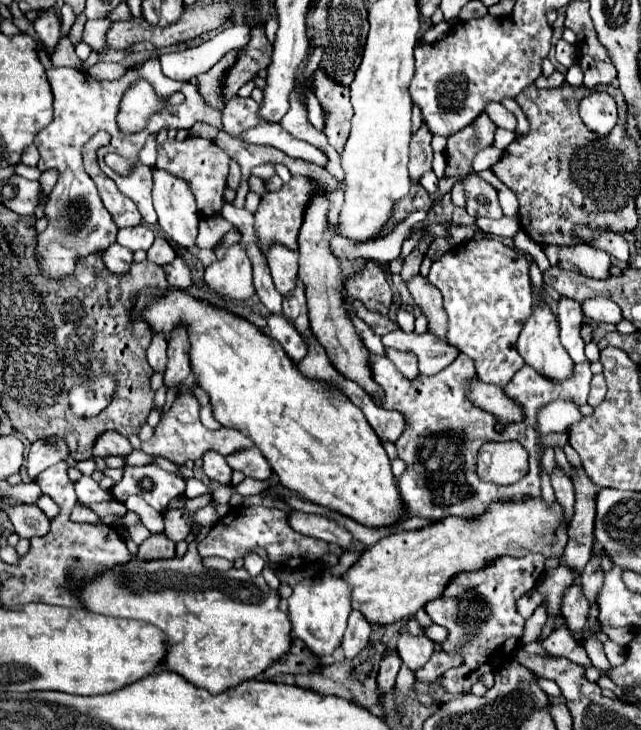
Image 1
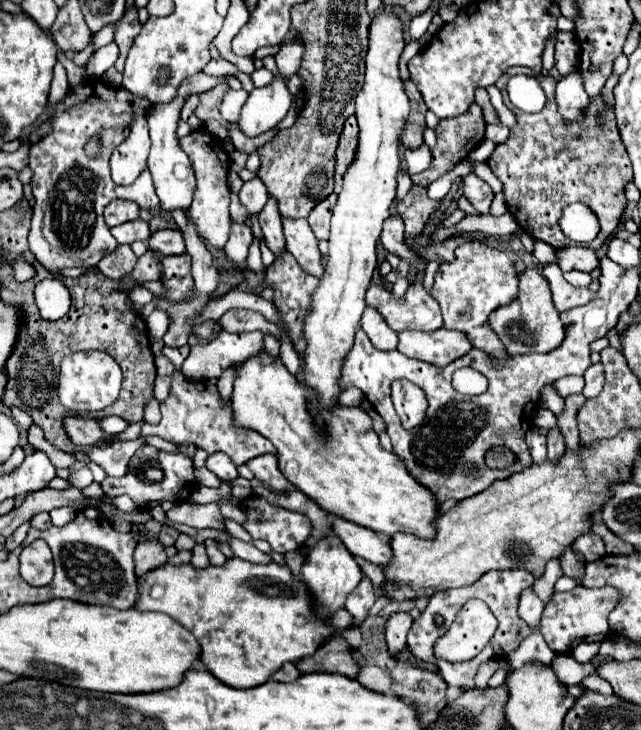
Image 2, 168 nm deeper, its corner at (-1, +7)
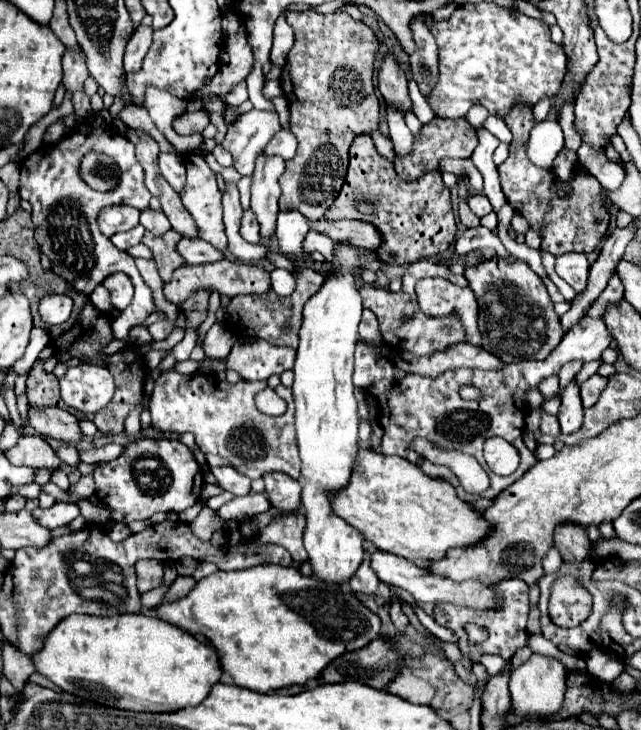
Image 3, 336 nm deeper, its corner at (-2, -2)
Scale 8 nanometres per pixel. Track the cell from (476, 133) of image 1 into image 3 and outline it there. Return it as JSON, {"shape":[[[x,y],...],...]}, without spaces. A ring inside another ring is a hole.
{"shape":[[[435,118],[423,126],[419,136],[415,136],[413,154],[405,156],[405,158],[395,158],[395,172],[401,180],[413,182],[427,172],[439,170],[441,158],[469,158],[473,154],[475,146],[477,146],[477,132],[465,118],[459,118],[459,120]]]}

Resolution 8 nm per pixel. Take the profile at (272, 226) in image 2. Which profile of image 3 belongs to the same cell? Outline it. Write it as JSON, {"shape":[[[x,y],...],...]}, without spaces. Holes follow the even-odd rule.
{"shape":[[[261,154],[253,172],[251,186],[251,210],[255,212],[261,224],[261,238],[269,240],[275,234],[275,222],[279,214],[279,182],[277,178],[285,170],[285,160],[279,156],[267,158]]]}

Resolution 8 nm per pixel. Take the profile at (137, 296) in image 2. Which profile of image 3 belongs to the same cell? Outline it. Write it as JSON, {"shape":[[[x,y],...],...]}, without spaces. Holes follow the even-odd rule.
{"shape":[[[115,272],[111,276],[107,276],[103,280],[103,286],[111,292],[111,302],[113,302],[113,308],[117,310],[123,310],[131,304],[133,300],[134,288],[131,284],[131,278],[123,272]]]}

